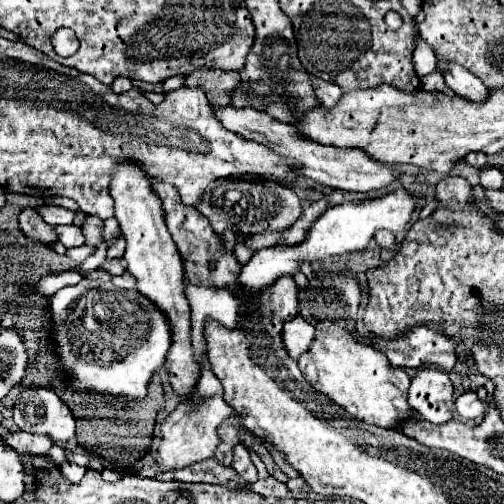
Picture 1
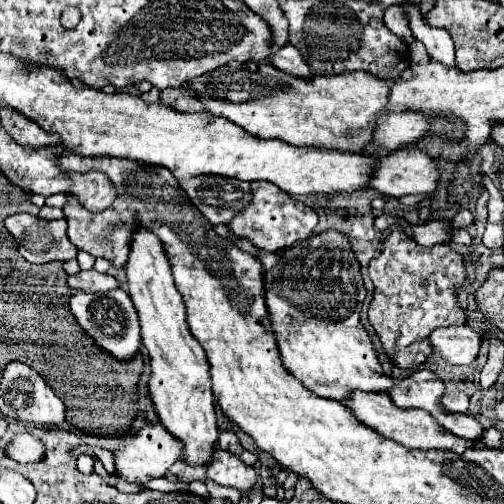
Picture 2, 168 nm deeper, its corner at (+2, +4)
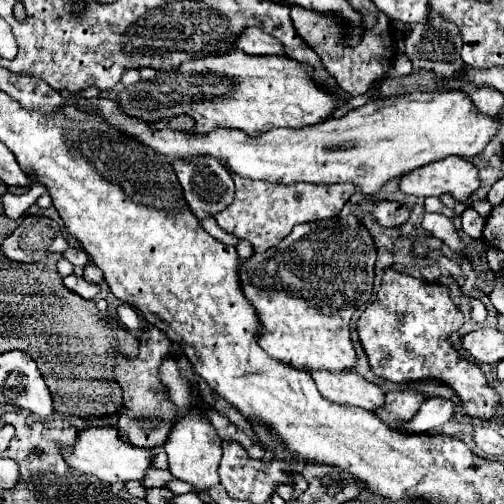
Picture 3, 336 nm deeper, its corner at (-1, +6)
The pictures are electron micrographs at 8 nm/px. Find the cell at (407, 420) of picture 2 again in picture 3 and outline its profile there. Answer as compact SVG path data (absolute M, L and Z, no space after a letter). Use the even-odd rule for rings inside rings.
M311 372L311 376L329 402L357 406L367 412L377 412L385 406L385 392L357 372Z

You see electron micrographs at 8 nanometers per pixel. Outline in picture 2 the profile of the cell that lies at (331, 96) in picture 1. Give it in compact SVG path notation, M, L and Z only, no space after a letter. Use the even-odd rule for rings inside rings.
M286 42L284 48L280 48L274 56L272 56L272 64L282 70L282 72L288 72L292 76L298 76L298 78L312 78L310 74L310 68L306 66L306 62L302 60L300 52L296 50L296 46L292 46L290 42Z

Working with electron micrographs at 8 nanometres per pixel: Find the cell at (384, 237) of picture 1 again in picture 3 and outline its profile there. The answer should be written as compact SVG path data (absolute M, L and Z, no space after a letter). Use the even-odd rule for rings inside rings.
M379 202L373 210L373 218L381 224L381 226L401 226L409 220L409 210L405 204L401 202Z

